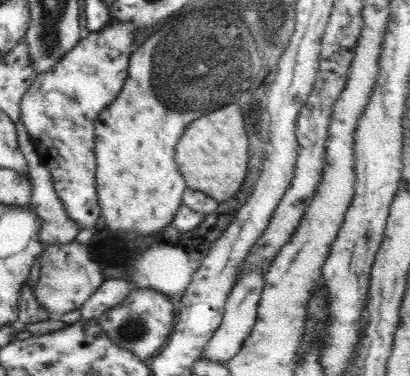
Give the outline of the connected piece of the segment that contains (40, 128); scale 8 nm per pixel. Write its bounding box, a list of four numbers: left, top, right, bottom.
[21,18,137,230]

